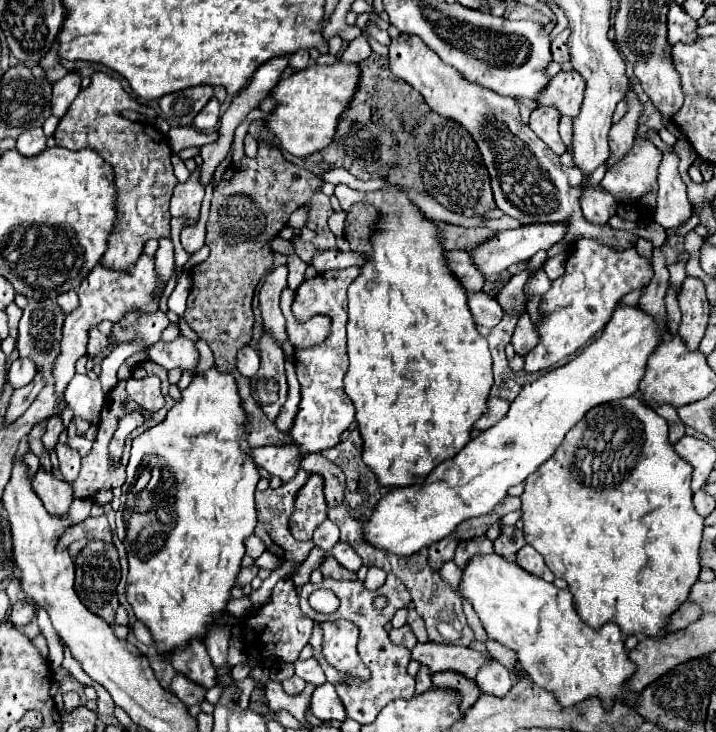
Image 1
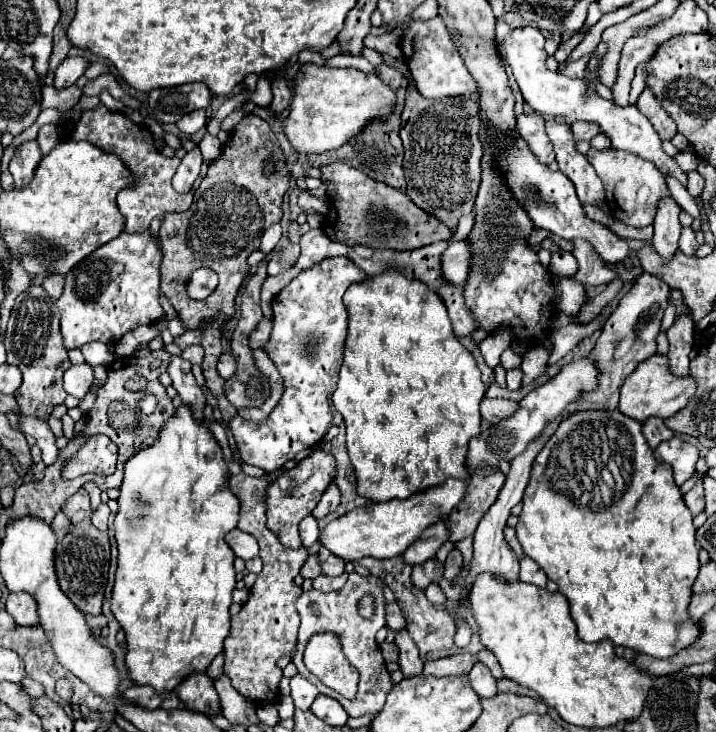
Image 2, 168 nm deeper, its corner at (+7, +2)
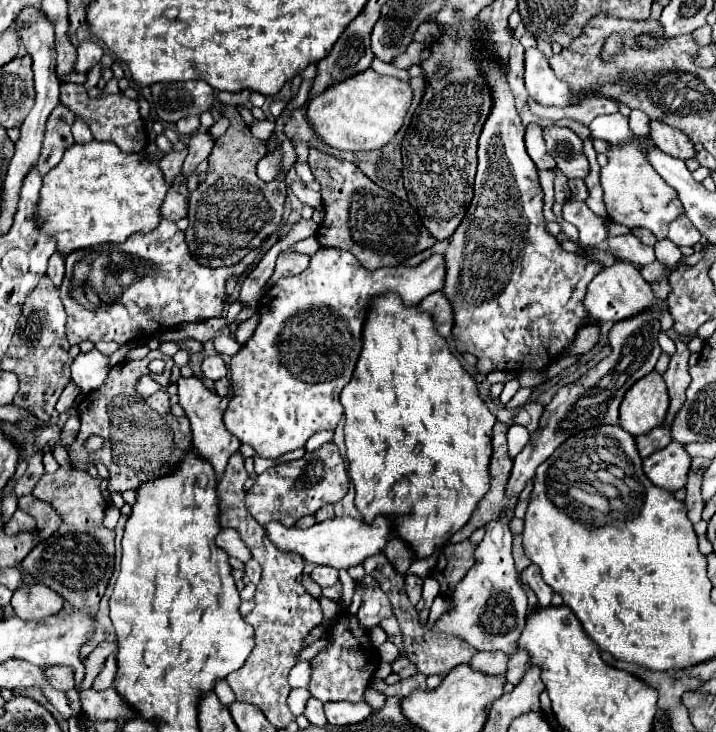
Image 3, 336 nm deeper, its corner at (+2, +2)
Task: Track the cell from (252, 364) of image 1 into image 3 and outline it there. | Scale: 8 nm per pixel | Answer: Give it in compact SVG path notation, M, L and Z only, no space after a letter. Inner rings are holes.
M213 355L213 357L205 357L203 359L203 365L201 365L201 371L207 379L211 381L217 381L221 377L227 375L227 365L223 363L221 355Z

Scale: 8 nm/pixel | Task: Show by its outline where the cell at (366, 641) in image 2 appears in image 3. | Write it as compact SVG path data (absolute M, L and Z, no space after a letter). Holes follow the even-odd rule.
M343 613L343 617L337 617L327 633L331 641L329 647L311 661L313 675L311 675L309 691L321 703L329 703L329 701L359 703L363 701L363 691L365 687L371 685L371 677L379 665L377 651L373 651L369 641L369 633L359 627L357 617L351 617L347 613Z

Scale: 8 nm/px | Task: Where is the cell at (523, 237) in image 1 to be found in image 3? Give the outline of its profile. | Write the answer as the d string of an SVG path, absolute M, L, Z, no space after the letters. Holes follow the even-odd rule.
M321 249L311 257L309 267L295 277L281 277L259 301L259 325L253 337L231 357L231 401L225 411L227 429L239 437L241 443L251 445L259 457L277 459L289 451L301 449L311 435L323 429L335 429L343 417L339 395L351 381L355 363L361 353L361 333L371 299L381 293L397 293L405 307L417 305L429 293L441 291L445 279L443 255L431 255L415 267L381 267L373 273L365 269L349 251ZM299 377L319 377L315 383L301 381Z

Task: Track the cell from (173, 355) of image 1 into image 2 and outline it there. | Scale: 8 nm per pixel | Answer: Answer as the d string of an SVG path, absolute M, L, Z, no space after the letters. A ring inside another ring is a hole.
M172 355L170 365L168 365L168 375L170 375L172 385L178 391L182 403L190 405L194 409L194 415L198 419L202 419L206 403L204 403L204 393L192 375L192 363L186 361L182 355Z

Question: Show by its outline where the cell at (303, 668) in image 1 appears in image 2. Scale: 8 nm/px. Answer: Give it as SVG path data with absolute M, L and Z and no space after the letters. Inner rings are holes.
M296 673L292 679L290 679L290 687L292 687L292 699L294 699L294 705L298 709L310 709L312 701L316 699L318 695L318 689L312 681L308 681L306 677L302 677L300 673Z

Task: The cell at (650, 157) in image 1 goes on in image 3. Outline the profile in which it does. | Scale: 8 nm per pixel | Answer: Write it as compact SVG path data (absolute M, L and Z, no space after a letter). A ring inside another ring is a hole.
M631 139L621 145L611 145L607 151L607 165L601 169L601 189L603 201L613 223L621 223L627 227L645 227L657 239L667 237L667 227L673 219L683 215L681 201L677 191L667 185L661 175L651 167L649 159L641 151L641 141Z

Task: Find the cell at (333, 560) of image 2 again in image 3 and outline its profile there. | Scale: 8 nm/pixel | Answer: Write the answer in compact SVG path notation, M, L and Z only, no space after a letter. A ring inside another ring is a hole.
M317 565L317 567L311 571L309 577L311 577L319 587L331 587L331 585L335 585L335 583L339 581L337 569L325 567L325 565Z

